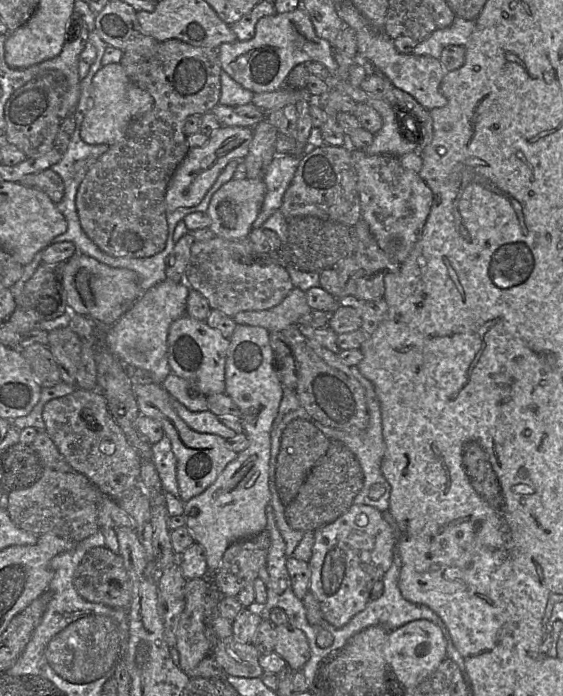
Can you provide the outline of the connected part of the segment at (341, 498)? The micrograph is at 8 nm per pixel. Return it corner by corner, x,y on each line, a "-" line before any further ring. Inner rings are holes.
331,441
325,455
307,475
296,497
285,506
285,516
294,530
312,531
334,522
353,504
364,486
363,470
353,452
340,441

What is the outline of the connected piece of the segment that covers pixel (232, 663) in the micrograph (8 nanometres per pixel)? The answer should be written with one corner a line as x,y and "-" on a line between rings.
234,636
219,640
210,656
230,676
260,678
264,673
259,664
257,648
252,643
241,643

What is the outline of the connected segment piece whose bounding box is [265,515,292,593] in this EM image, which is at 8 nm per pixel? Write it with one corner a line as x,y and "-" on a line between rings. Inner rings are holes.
275,515
270,516
269,520
267,520
266,530
270,536
270,548
265,567
267,568
269,577
273,578
270,579
273,593
281,592
278,588
279,579
284,579
289,584
292,584
292,582
286,566
288,557
285,552
285,542
277,527

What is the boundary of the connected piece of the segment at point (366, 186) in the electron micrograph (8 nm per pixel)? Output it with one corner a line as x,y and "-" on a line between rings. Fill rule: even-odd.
352,150
358,175
361,219
364,220
379,247
394,262
402,264
419,240
431,210
433,193
420,176
420,151
403,156
369,155
364,150

